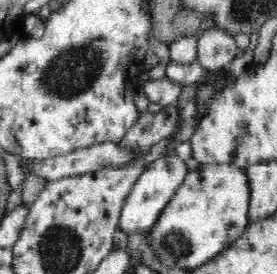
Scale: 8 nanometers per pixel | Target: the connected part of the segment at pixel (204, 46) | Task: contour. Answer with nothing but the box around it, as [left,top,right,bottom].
[197,26,240,71]

